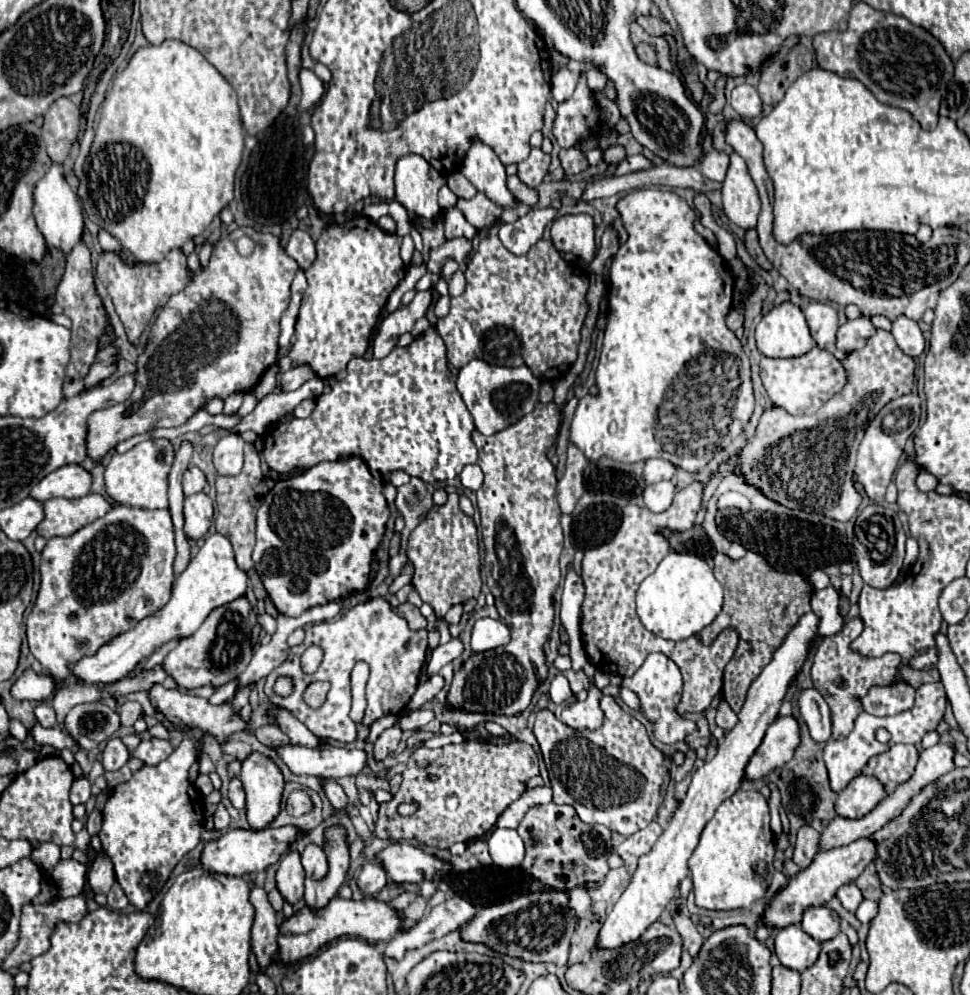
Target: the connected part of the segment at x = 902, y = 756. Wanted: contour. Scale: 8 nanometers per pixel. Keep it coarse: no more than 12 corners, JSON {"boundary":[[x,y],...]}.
{"boundary":[[894,745],[872,757],[862,775],[876,777],[886,795],[914,775],[918,749]]}

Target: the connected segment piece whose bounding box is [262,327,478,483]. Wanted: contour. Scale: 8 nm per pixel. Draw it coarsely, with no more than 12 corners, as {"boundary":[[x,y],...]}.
{"boundary":[[430,327],[350,359],[306,419],[276,423],[280,475],[360,455],[434,483],[478,461]]}

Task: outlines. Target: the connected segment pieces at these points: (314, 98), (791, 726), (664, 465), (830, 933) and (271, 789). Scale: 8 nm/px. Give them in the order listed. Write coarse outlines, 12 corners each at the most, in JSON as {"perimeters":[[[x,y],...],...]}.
{"perimeters":[[[300,71],[302,99],[298,109],[308,111],[320,101],[324,83],[314,71]],[[798,721],[770,723],[744,779],[756,781],[792,759]],[[648,459],[646,483],[672,479],[676,467],[666,459]],[[828,907],[804,911],[802,929],[818,943],[840,933]],[[252,753],[240,773],[250,829],[280,813],[284,777],[270,757]]]}

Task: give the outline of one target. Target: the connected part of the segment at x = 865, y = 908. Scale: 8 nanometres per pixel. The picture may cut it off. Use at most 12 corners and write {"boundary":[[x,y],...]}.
{"boundary":[[862,901],[854,917],[870,923],[878,913],[876,901]]}

